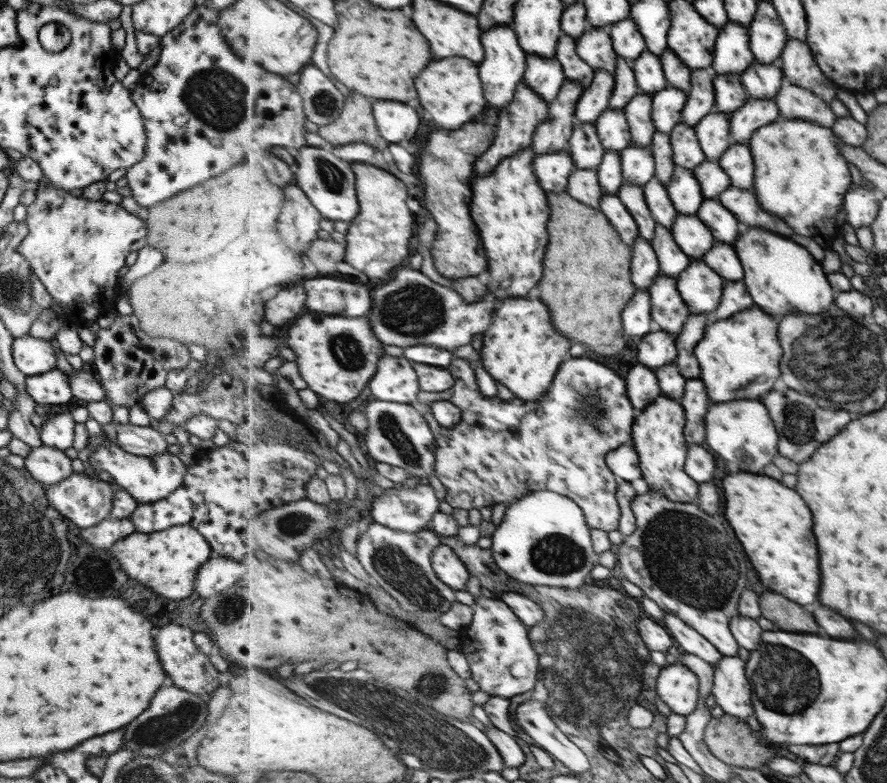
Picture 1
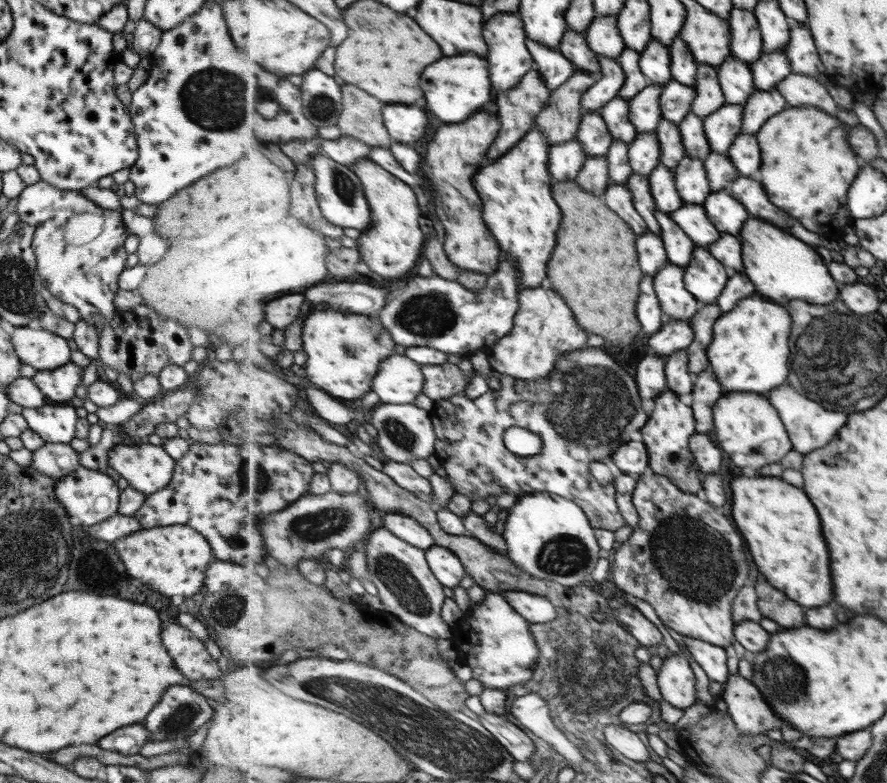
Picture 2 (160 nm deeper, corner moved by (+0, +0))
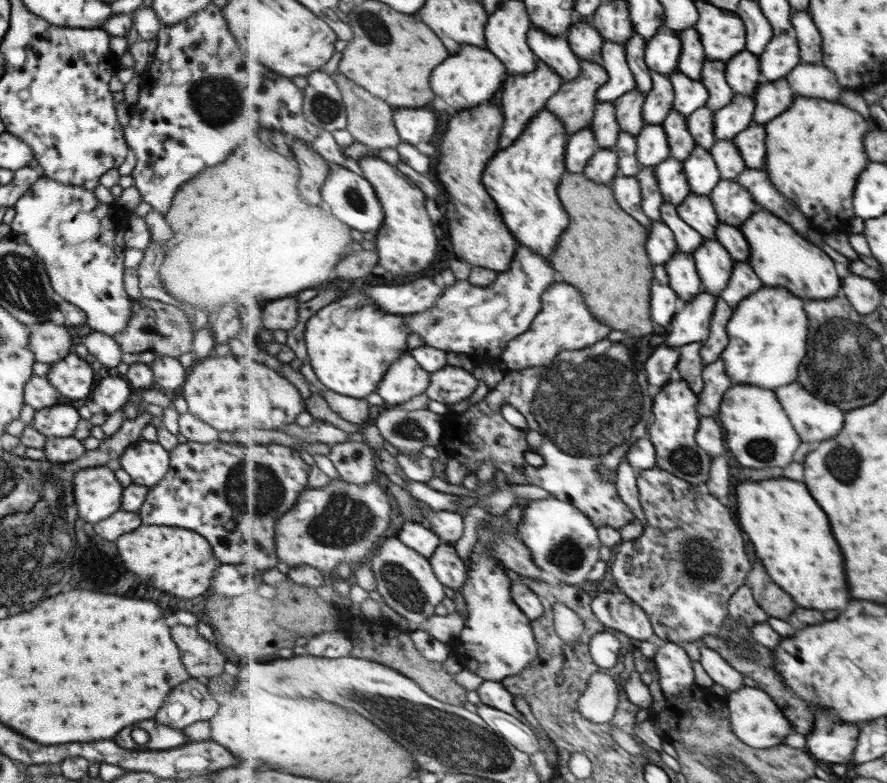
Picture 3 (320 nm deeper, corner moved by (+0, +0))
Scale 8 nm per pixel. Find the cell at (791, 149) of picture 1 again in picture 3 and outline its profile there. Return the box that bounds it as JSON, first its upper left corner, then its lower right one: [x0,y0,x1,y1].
[765,95,871,229]

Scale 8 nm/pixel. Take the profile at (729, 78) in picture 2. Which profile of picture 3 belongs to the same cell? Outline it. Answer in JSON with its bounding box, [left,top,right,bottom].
[726,49,764,97]

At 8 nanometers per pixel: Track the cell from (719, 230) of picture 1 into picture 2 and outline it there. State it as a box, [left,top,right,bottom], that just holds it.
[703,189,750,236]

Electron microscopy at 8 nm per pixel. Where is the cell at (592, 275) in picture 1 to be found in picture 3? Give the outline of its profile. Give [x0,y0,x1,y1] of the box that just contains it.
[553,170,657,336]

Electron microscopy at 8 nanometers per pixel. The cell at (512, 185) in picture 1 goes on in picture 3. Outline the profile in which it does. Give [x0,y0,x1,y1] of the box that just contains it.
[484,108,571,258]

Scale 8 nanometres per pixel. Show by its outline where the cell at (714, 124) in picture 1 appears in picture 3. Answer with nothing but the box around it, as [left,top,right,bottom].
[715,94,756,140]

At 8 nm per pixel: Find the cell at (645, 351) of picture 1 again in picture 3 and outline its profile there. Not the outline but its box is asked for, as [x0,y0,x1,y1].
[665,292,718,348]

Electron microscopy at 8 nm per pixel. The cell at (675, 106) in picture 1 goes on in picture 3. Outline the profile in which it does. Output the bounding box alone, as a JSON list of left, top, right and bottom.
[669,70,710,117]

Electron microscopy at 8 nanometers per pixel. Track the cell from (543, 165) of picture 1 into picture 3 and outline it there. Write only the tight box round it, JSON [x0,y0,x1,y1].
[566,126,599,173]

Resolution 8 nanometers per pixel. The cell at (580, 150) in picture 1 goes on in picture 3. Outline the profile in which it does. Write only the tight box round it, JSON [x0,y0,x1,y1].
[590,102,621,149]

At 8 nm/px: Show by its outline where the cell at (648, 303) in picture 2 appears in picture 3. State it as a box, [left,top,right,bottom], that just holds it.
[652,265,682,328]

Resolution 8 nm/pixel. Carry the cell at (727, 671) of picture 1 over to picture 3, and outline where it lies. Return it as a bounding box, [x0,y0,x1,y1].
[727,686,795,749]

